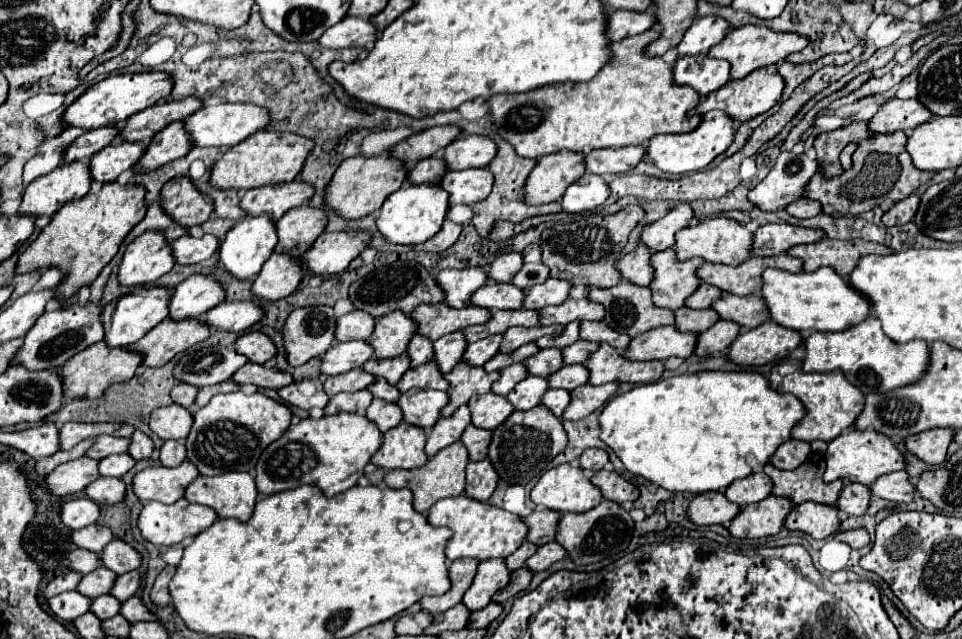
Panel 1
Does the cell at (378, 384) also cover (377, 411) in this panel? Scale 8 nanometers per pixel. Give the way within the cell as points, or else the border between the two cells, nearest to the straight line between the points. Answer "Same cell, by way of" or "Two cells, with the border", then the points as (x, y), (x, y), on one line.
Two cells, with the border (374, 398), (383, 399), (383, 401), (388, 401), (389, 403), (396, 403)

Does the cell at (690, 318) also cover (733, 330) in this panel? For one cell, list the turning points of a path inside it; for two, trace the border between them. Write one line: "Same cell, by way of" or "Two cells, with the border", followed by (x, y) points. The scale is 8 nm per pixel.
Two cells, with the border (696, 334), (702, 333), (704, 330), (709, 329), (709, 327), (711, 325), (714, 325), (719, 319)

